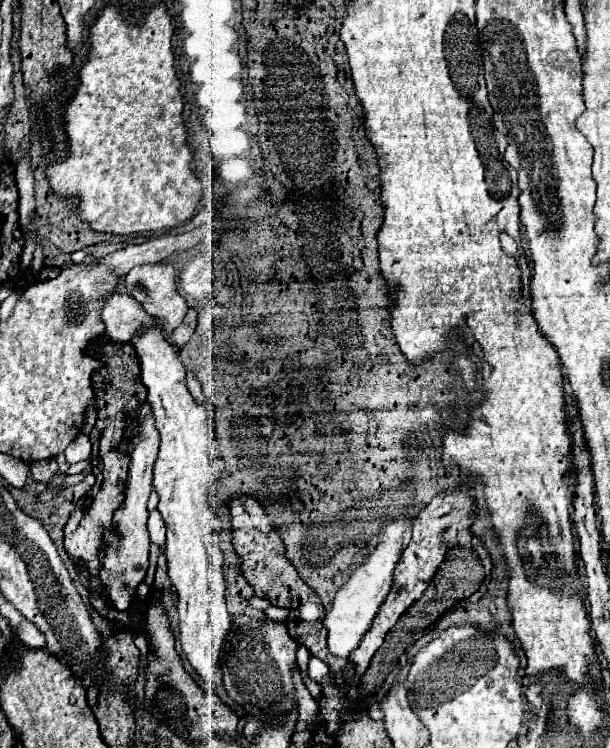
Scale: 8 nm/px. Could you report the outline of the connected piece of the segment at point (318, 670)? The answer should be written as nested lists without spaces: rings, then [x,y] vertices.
[[[310,657],[310,663],[308,663],[308,677],[316,683],[324,683],[328,681],[328,665],[324,665],[320,659],[316,657]]]

